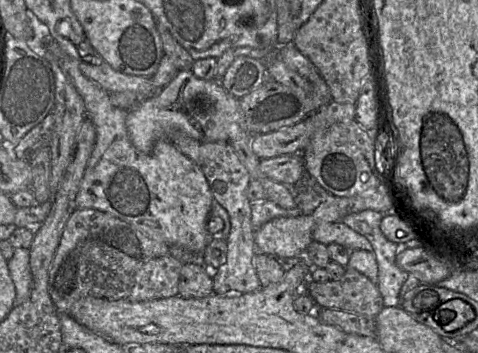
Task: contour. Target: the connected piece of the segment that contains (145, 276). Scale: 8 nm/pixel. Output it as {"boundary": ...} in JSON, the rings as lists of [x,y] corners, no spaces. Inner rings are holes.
{"boundary":[[[172,255],[151,259],[135,273],[128,299],[143,302],[179,295],[178,283],[183,265]]]}

